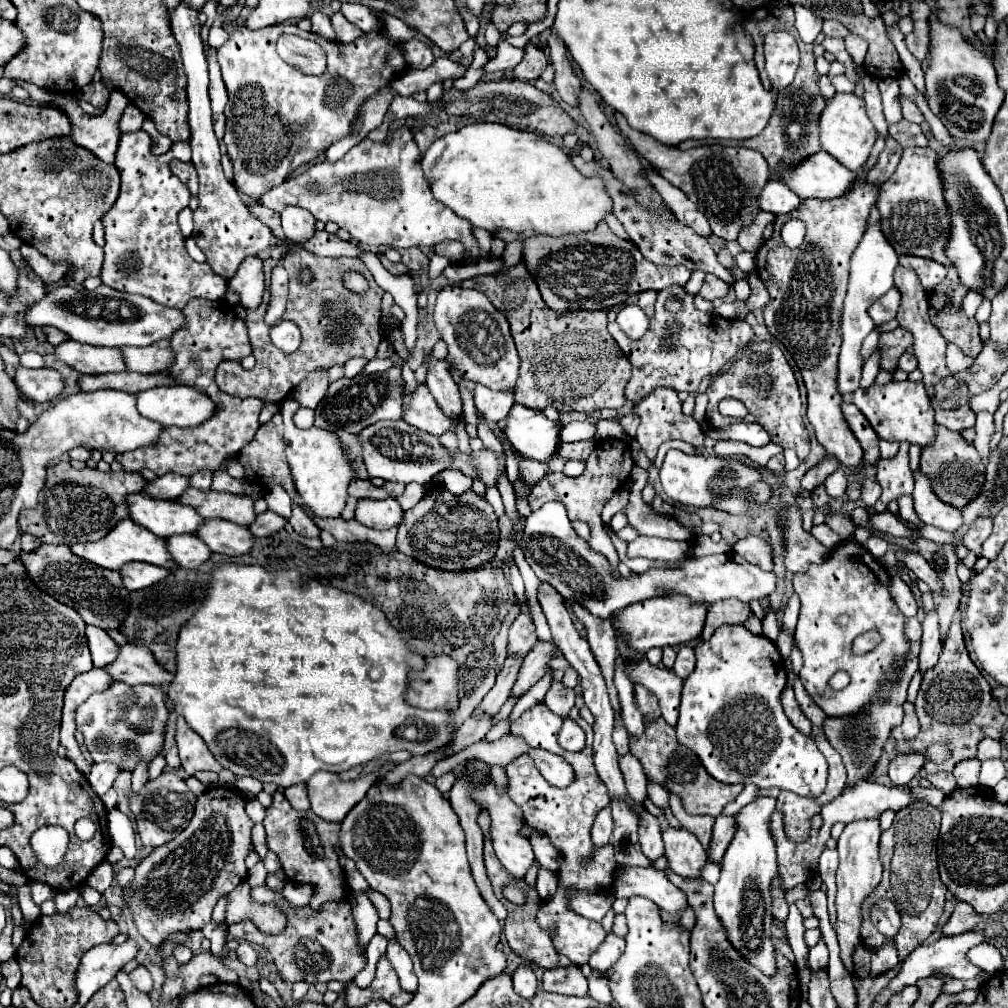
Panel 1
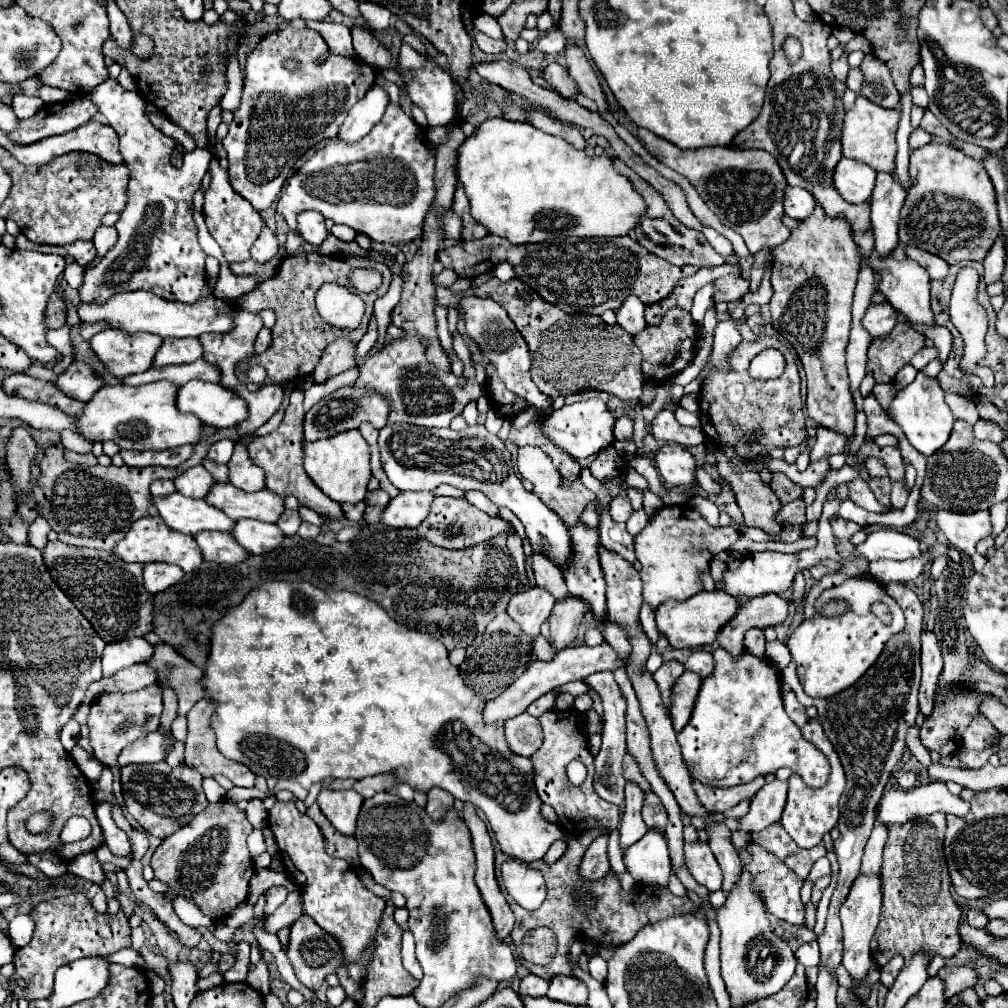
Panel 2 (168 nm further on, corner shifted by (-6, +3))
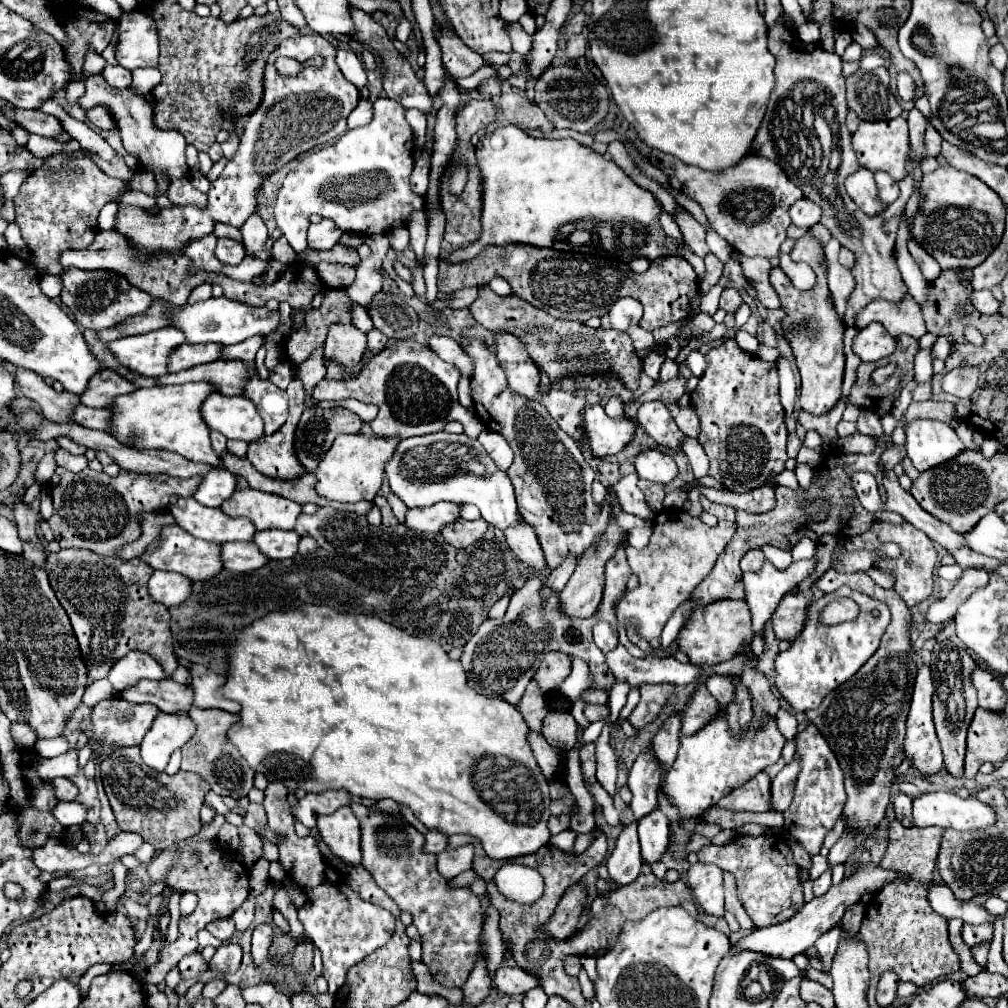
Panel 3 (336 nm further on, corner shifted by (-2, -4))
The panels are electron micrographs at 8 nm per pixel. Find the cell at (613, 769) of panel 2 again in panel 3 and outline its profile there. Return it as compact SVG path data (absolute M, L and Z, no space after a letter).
M530 577L524 587L512 595L506 615L502 619L486 619L476 635L466 643L460 661L468 673L468 683L482 695L506 699L508 703L516 705L534 675L534 665L542 661L540 657L548 651L564 651L572 657L582 657L588 661L594 675L594 689L612 689L612 671L604 661L604 653L592 639L592 627L596 623L596 615L586 619L568 617L560 609L558 593L546 589L540 577Z

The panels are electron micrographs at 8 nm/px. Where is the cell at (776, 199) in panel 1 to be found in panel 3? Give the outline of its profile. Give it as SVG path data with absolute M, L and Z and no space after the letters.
M800 199L800 201L796 201L796 203L790 207L790 217L792 217L792 223L794 223L794 225L810 229L812 225L816 225L816 223L820 221L822 209L820 209L820 205L816 205L814 201Z

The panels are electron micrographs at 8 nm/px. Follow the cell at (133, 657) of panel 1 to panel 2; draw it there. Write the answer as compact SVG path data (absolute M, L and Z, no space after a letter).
M156 644L154 654L146 666L152 666L158 674L160 686L170 686L178 696L178 716L186 716L188 710L204 698L204 690L200 686L202 670L182 658L172 646Z

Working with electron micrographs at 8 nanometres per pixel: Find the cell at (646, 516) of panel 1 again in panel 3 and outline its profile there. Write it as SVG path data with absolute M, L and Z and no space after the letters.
M682 509L660 511L652 525L650 543L644 549L634 549L630 545L626 547L628 565L640 579L640 585L628 591L618 603L618 621L626 625L626 619L634 617L640 621L638 633L644 639L650 641L660 637L662 627L676 607L690 597L704 577L710 575L718 555L726 549L734 531L736 523L732 521L720 521L716 527L708 527L698 517L692 517Z

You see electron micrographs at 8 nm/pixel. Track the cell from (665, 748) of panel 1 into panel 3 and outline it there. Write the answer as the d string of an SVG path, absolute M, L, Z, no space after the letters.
M760 771L756 777L746 781L742 787L728 793L724 799L718 801L718 807L726 807L732 811L772 811L772 797L770 797L772 779L766 771Z

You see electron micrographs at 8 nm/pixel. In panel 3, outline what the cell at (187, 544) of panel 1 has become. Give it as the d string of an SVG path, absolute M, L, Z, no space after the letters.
M252 541L250 543L224 543L222 561L224 561L224 567L234 573L250 573L264 567L268 563L268 557L264 557Z

